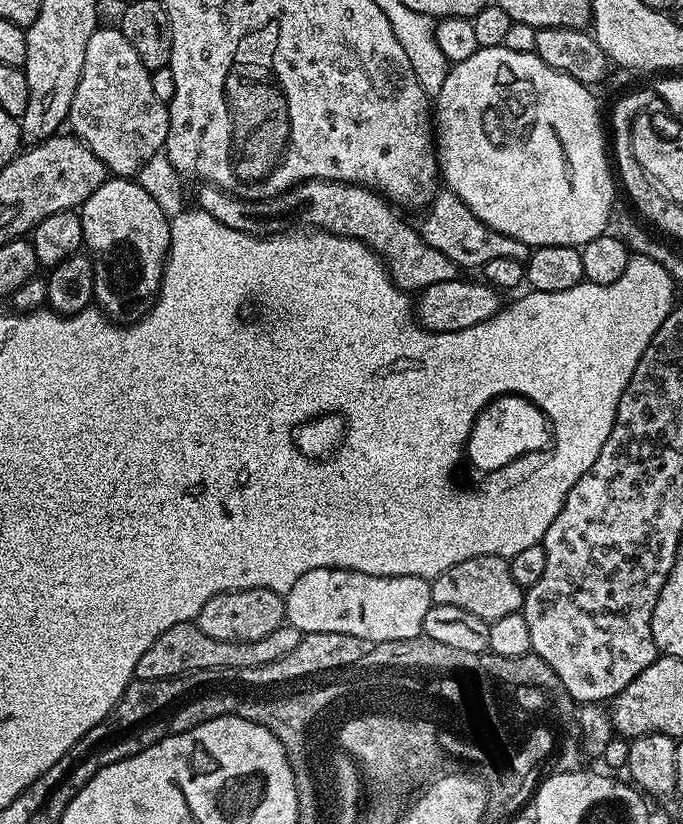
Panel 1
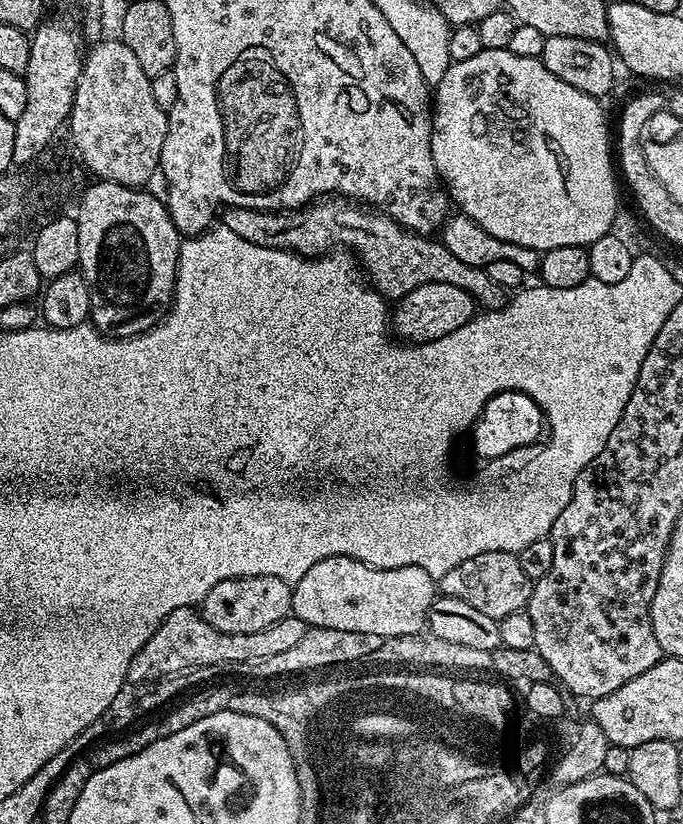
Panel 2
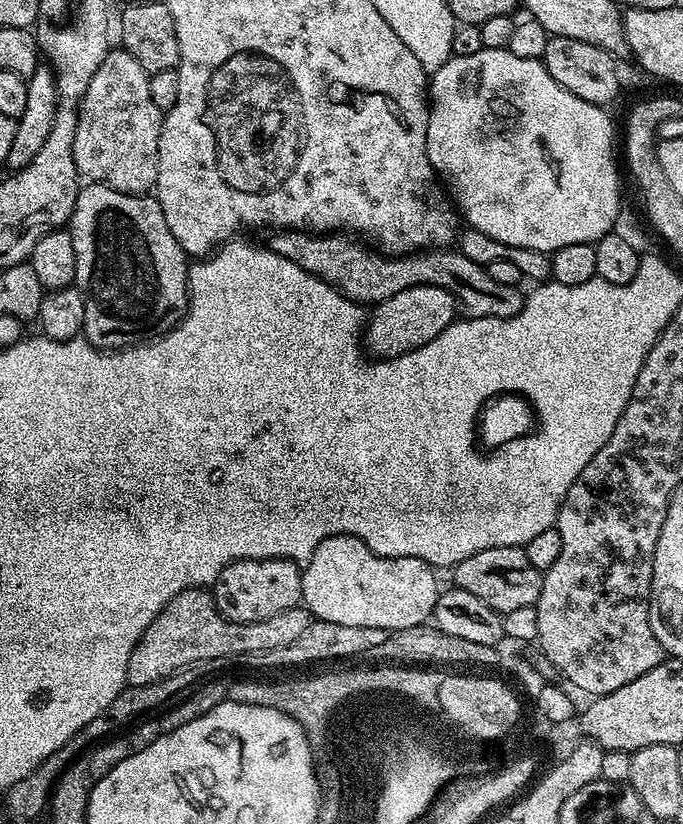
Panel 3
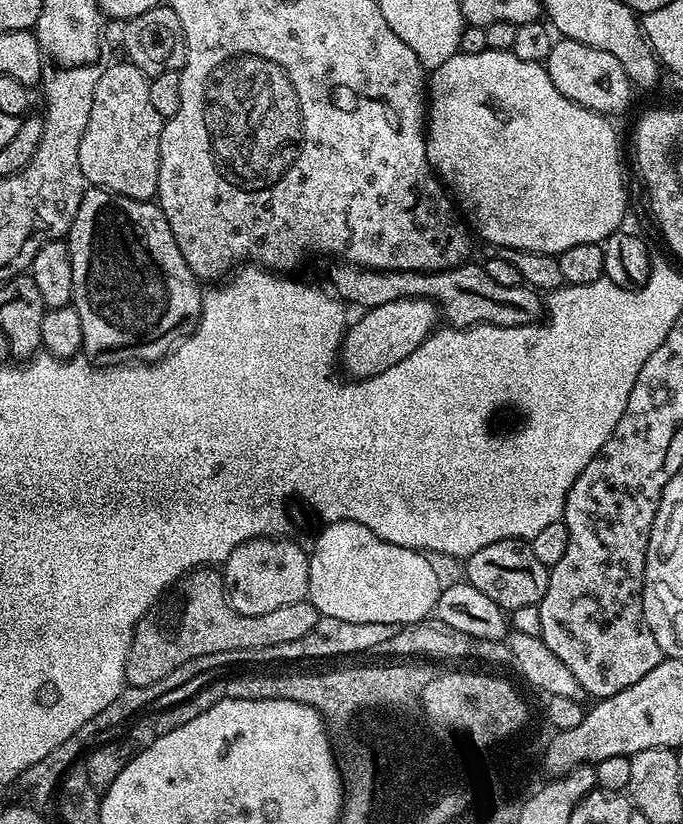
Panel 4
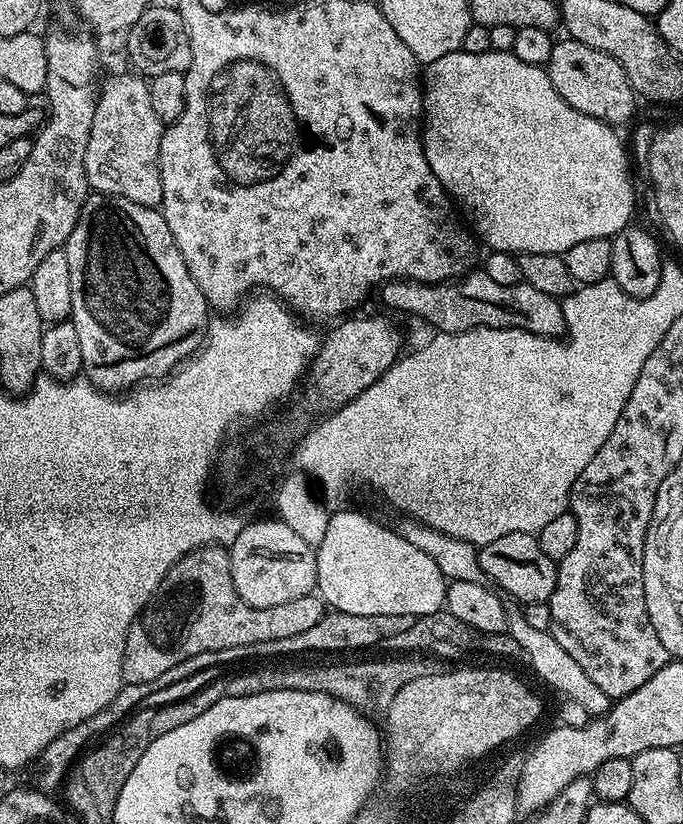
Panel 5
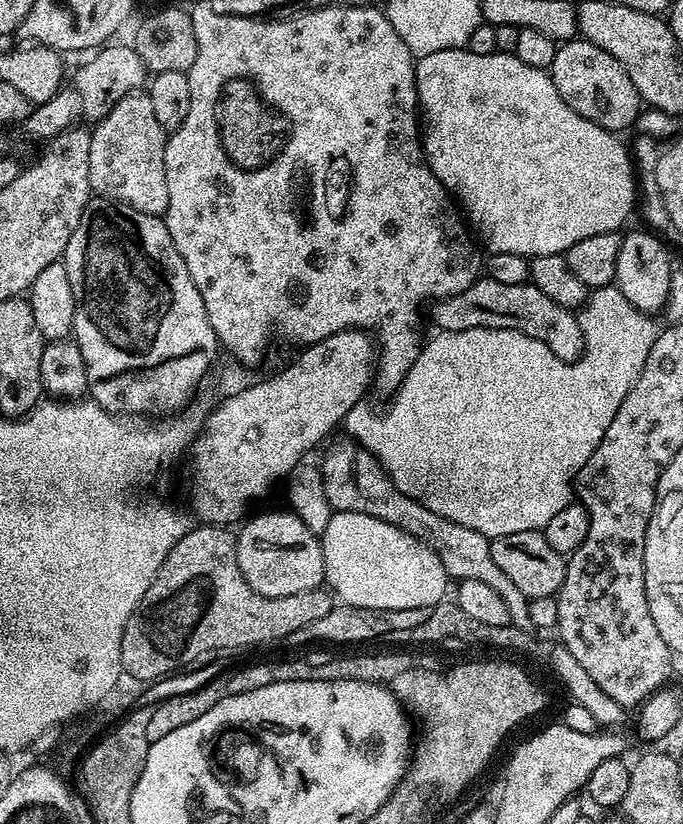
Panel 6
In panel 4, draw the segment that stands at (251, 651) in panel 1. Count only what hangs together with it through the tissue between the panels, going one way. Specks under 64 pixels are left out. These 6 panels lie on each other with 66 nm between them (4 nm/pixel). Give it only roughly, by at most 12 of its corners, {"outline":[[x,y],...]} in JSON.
{"outline":[[219,571],[176,581],[136,624],[125,681],[148,686],[219,651],[291,642],[307,599],[243,616]]}

